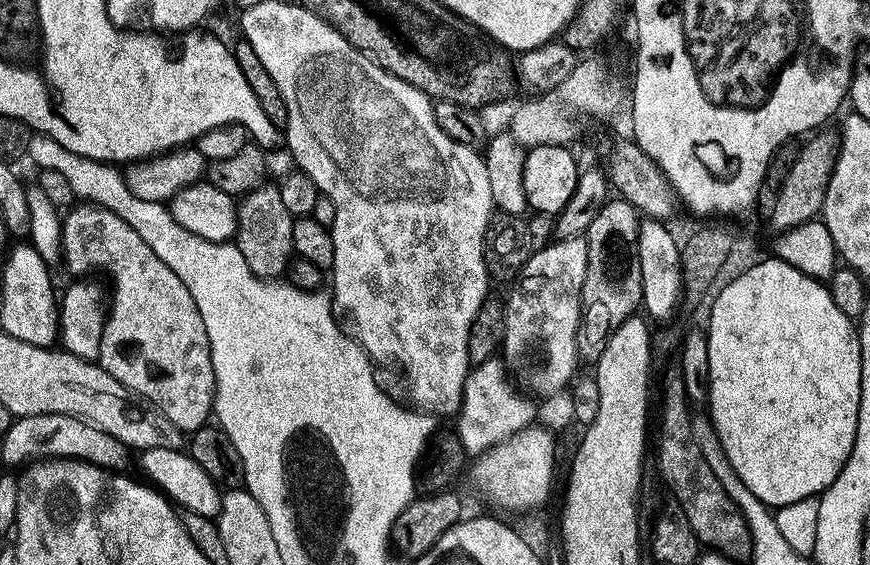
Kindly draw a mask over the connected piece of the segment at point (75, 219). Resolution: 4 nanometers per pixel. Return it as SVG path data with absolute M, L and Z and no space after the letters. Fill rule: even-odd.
M80 206L84 208L73 207L68 214L62 220L62 250L63 250L63 263L72 276L84 276L91 267L98 270L102 270L110 274L112 278L112 286L114 288L112 292L112 302L110 298L110 311L107 313L107 320L105 322L105 332L102 334L100 356L98 363L100 367L115 378L117 384L126 386L134 394L138 394L147 400L151 407L157 408L162 414L166 414L166 418L170 418L170 422L174 422L174 426L178 426L181 432L185 434L191 434L197 432L199 428L205 427L209 422L210 417L214 412L214 405L216 402L216 379L214 378L214 366L212 365L212 355L210 354L210 346L206 342L206 328L203 326L202 317L197 312L194 298L191 297L189 290L182 284L182 278L178 278L174 270L170 270L168 266L160 258L158 254L154 253L154 250L150 249L150 246L146 242L142 241L142 238L135 233L134 228L126 223L125 220L120 220L113 212L106 211L105 208L99 206ZM196 352L200 352L200 368L196 368Z

